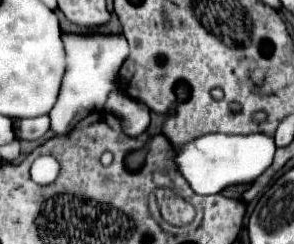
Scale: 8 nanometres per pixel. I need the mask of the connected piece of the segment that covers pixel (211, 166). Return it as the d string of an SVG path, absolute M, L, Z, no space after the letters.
M212 133L186 143L180 151L176 149L176 163L184 179L190 183L194 193L198 195L214 195L220 193L228 185L242 185L256 181L274 159L274 139L262 133L254 135L222 135Z

